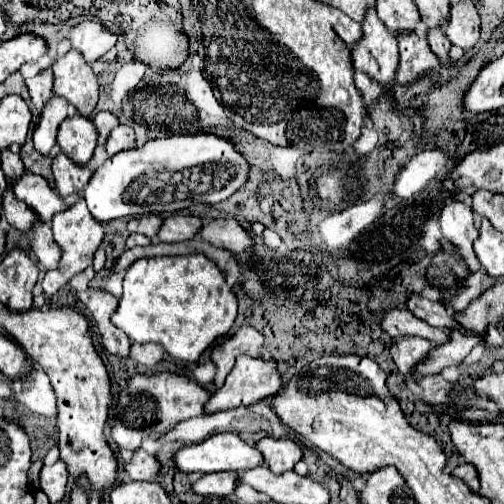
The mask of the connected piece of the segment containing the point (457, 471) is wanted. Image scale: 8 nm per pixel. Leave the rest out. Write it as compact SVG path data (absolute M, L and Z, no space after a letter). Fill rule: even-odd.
M462 464L462 466L456 466L454 470L452 470L452 476L456 476L456 478L460 478L470 490L474 490L474 492L478 492L478 488L480 488L480 484L478 484L478 472L474 470L474 466L470 466L470 464Z

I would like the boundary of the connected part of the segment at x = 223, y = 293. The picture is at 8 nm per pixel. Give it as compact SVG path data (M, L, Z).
M202 254L190 256L158 256L158 258L140 258L136 260L124 276L124 294L112 316L112 322L126 332L132 342L162 344L164 350L178 360L196 362L200 354L218 338L226 336L236 318L236 296L226 284L222 272L214 262Z

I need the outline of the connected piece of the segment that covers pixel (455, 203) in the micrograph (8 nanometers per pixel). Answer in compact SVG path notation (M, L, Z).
M460 198L448 200L446 204L442 204L440 224L442 224L444 238L458 246L470 270L478 270L480 264L478 264L478 258L474 258L474 250L472 250L472 242L474 238L478 238L478 230L474 224L474 214L470 204Z

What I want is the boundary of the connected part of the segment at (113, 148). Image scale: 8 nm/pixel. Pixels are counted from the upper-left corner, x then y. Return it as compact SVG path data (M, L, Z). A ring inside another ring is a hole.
M124 124L116 126L110 132L108 140L106 140L106 152L108 152L108 156L114 156L118 150L130 148L134 140L136 140L136 136L134 136L134 130L130 126L124 126Z

